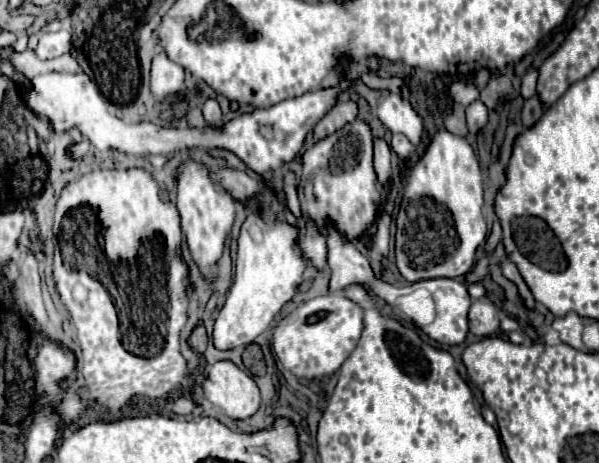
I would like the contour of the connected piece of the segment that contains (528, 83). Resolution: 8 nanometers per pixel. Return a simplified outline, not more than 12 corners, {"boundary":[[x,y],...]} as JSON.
{"boundary":[[538,69],[521,78],[519,95],[530,98],[536,93]]}

